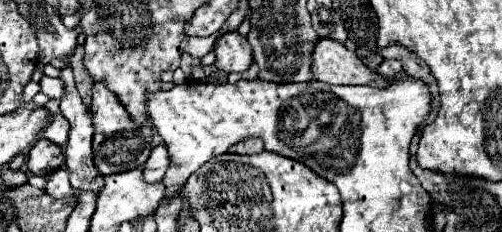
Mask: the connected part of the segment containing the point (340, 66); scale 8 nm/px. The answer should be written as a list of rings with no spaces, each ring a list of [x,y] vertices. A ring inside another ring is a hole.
[[[320,38],[314,46],[310,72],[314,80],[326,84],[368,84],[384,88],[388,78],[372,72],[354,52],[332,38]]]

